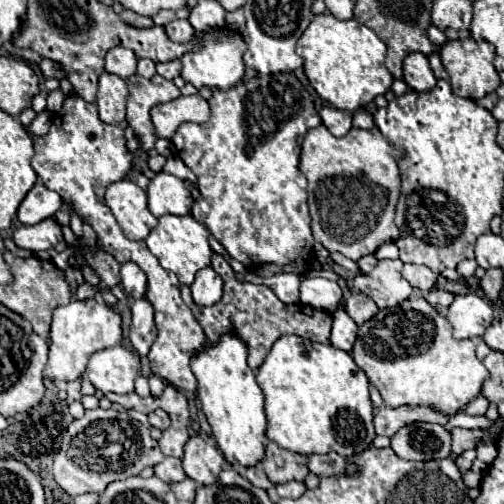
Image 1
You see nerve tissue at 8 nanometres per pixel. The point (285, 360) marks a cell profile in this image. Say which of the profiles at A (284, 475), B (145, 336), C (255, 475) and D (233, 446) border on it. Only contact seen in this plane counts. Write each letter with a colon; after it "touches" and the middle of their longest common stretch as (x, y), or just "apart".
A: touches (287, 448)
B: apart
C: apart
D: touches (263, 404)

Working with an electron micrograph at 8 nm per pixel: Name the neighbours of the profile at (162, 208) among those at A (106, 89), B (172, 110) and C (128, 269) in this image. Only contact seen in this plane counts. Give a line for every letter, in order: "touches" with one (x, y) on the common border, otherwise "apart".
A: apart
B: apart
C: apart

